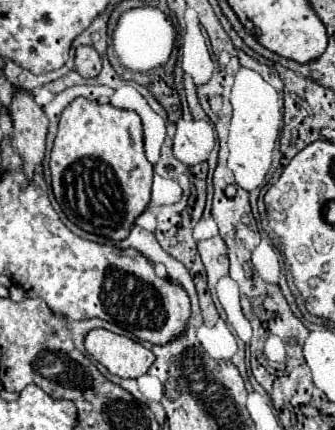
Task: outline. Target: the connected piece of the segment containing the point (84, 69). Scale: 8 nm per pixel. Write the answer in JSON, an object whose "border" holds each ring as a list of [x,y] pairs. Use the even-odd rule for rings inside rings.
{"border":[[[77,47],[75,51],[75,71],[85,77],[85,79],[93,79],[99,75],[101,71],[101,57],[93,47]]]}

